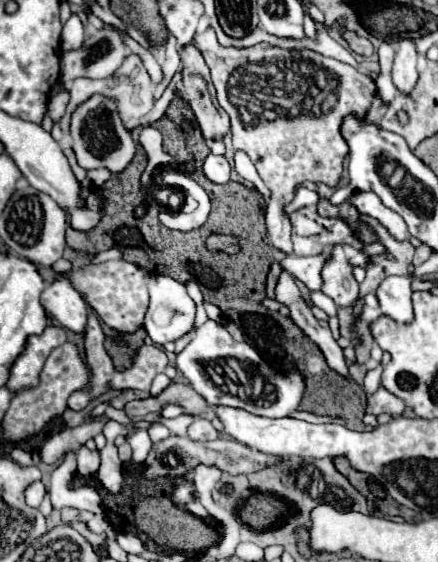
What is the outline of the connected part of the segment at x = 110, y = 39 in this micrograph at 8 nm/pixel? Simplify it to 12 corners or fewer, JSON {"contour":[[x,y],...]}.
{"contour":[[117,30],[85,36],[61,54],[61,80],[107,78],[123,62]]}

